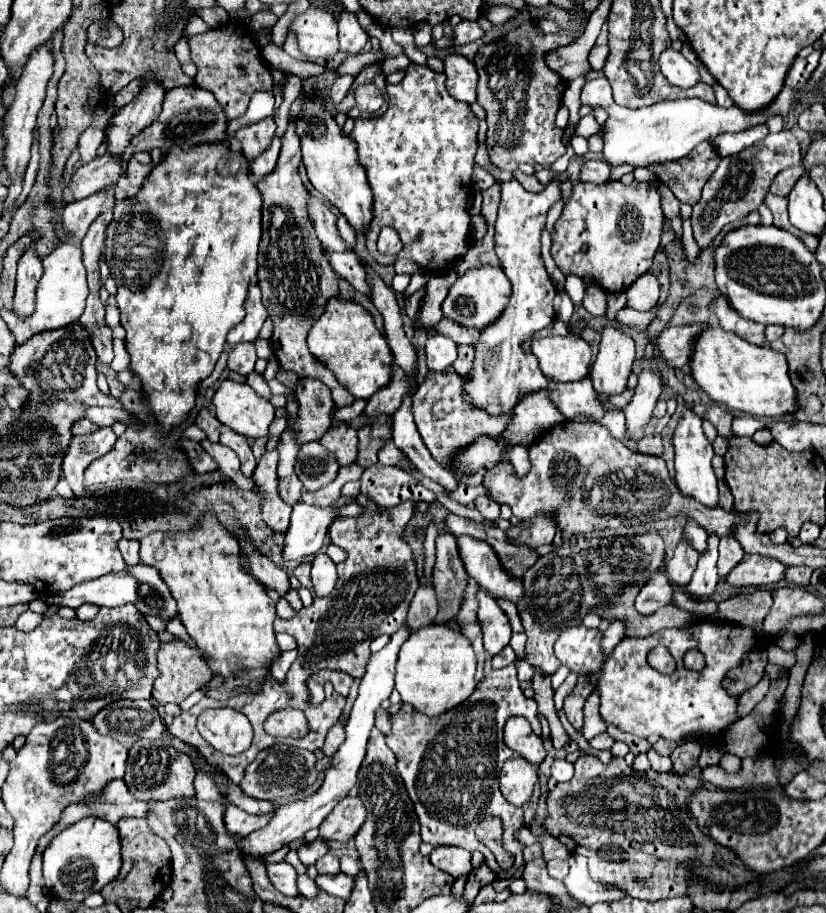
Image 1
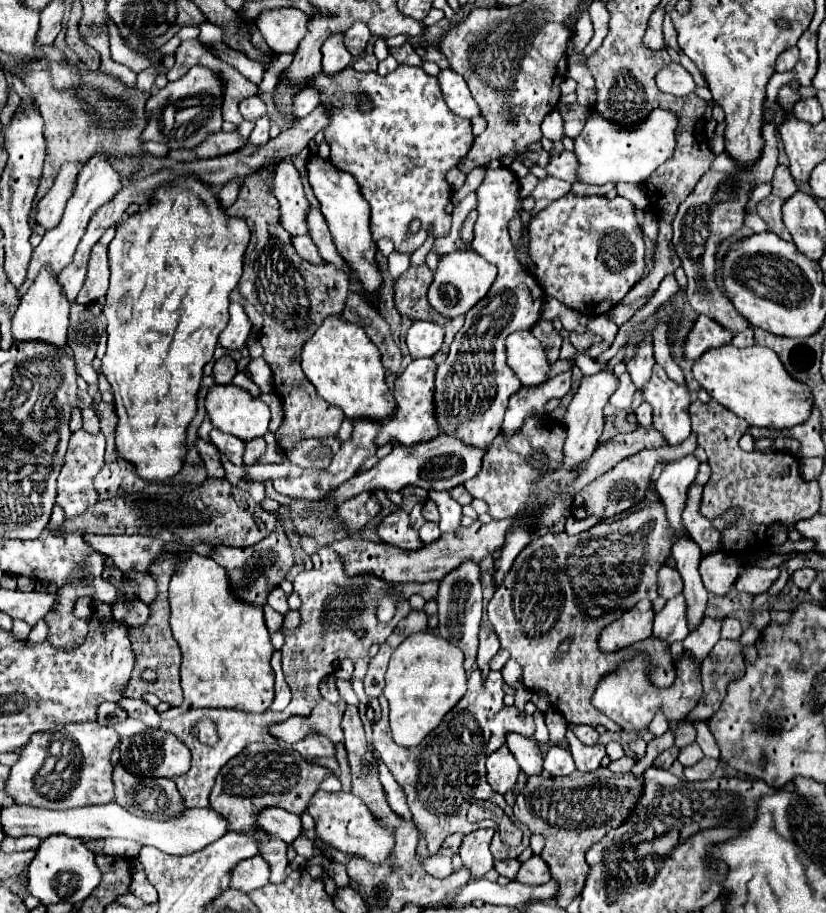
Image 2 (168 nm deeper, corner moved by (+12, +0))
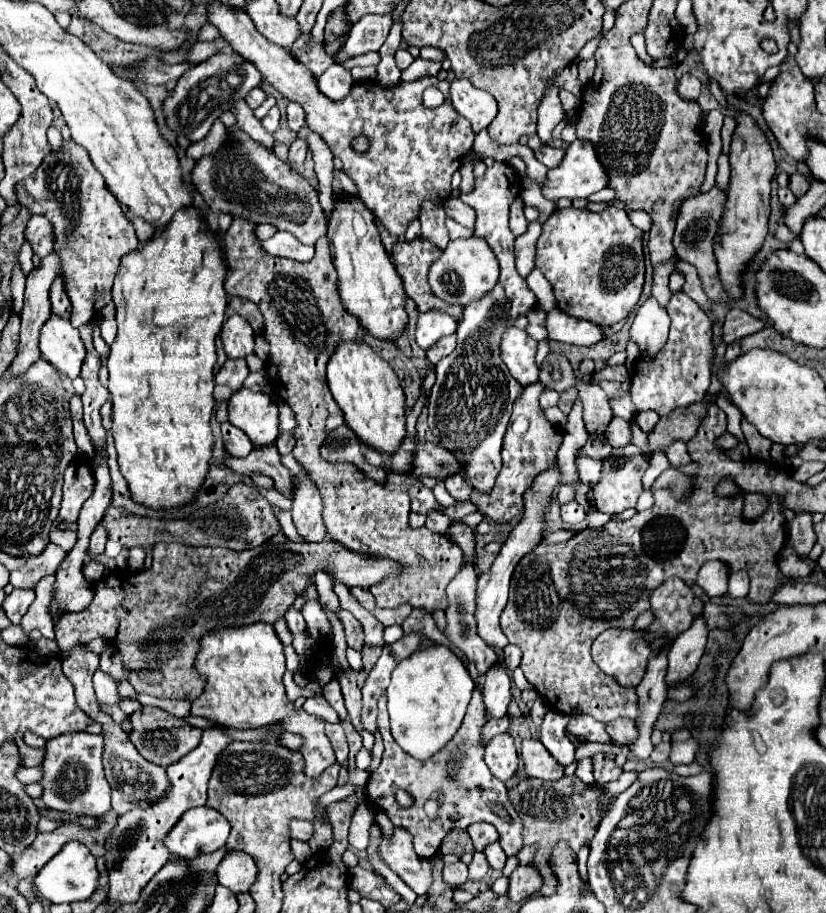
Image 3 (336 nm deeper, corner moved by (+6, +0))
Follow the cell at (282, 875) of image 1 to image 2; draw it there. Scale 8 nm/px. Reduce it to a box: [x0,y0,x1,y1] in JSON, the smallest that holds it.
[230,855,270,893]

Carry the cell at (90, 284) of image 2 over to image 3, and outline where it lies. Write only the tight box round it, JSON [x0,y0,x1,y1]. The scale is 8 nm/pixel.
[18,141,138,327]

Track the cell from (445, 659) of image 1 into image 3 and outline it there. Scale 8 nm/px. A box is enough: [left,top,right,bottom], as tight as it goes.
[386,643,474,757]

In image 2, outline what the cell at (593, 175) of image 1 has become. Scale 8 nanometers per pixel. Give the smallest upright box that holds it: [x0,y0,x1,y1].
[546,151,578,183]

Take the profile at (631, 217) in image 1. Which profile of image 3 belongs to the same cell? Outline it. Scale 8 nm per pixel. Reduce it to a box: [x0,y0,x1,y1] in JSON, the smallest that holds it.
[536,207,644,325]

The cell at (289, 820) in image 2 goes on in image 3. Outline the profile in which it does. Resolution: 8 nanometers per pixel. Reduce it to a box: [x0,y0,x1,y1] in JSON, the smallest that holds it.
[290,819,312,841]

